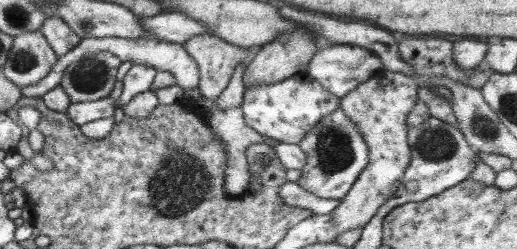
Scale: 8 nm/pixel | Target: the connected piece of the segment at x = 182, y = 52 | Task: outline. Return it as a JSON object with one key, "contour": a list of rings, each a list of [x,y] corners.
{"contour":[[[101,37],[101,38],[87,38],[80,39],[79,44],[72,48],[67,54],[58,56],[57,62],[54,64],[53,69],[47,74],[47,76],[41,78],[39,83],[35,83],[29,87],[23,87],[21,92],[25,96],[37,96],[41,97],[49,90],[57,87],[61,83],[61,77],[63,77],[63,71],[72,62],[77,62],[86,57],[86,54],[90,52],[110,52],[121,60],[121,62],[131,62],[134,64],[144,64],[150,66],[158,72],[170,72],[175,79],[177,79],[177,85],[184,90],[198,88],[199,86],[199,67],[197,63],[191,58],[191,55],[185,50],[184,45],[160,41],[155,38],[138,38],[137,40],[129,40],[128,38],[117,37]]]}

